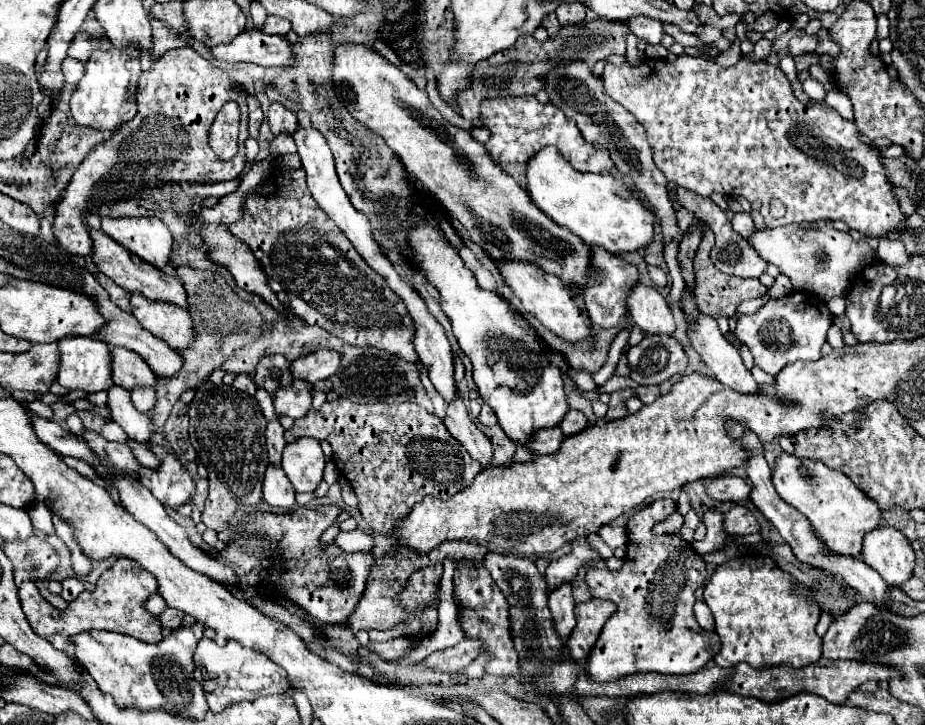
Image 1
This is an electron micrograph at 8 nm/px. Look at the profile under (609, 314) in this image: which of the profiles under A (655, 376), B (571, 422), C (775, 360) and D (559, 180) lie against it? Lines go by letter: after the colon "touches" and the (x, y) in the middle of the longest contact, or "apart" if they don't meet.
A: apart
B: apart
C: apart
D: touches (606, 249)

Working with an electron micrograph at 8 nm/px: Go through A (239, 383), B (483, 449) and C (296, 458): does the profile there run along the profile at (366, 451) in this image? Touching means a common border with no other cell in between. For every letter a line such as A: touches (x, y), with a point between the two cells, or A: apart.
A: apart
B: touches (461, 445)
C: touches (304, 436)

